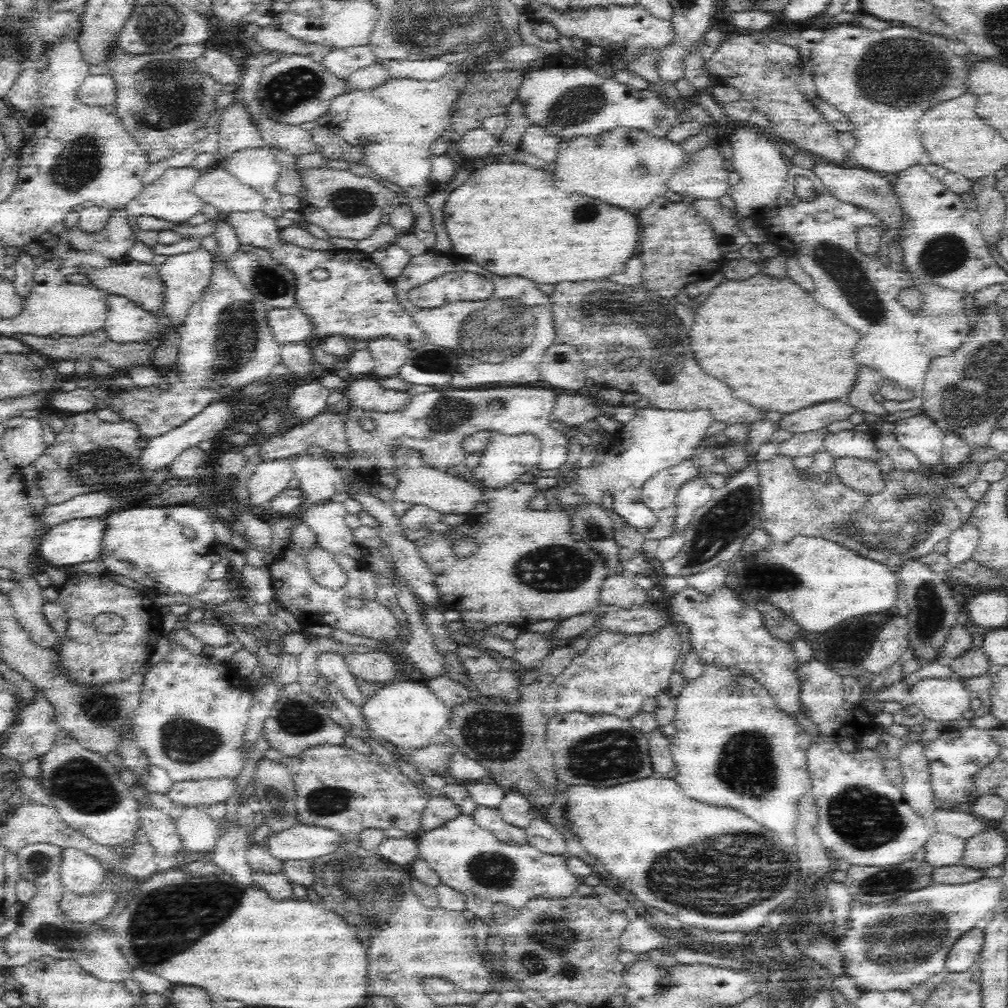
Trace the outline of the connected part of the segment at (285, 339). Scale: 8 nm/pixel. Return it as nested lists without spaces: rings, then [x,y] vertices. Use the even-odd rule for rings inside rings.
[[[297,304],[286,309],[268,307],[266,319],[280,346],[308,342],[312,337],[312,321]]]

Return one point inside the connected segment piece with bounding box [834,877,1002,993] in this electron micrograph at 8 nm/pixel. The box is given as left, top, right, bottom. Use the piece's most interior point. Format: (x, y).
(889, 946)

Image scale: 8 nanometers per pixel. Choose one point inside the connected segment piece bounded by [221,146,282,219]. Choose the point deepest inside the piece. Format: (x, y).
(258, 168)

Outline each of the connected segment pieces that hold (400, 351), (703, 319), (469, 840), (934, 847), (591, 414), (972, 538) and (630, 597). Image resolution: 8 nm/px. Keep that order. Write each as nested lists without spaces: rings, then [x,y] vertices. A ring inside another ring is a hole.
[[[378,337],[367,342],[375,367],[373,373],[379,377],[398,377],[399,368],[406,362],[410,349],[394,340],[394,337]]]
[[[759,273],[746,280],[727,280],[709,296],[695,310],[694,326],[689,330],[691,349],[703,372],[726,382],[734,398],[746,400],[766,413],[774,410],[787,415],[818,402],[840,400],[852,390],[858,372],[852,352],[859,334],[816,304],[798,282],[788,276],[772,278]]]
[[[460,813],[460,816],[454,817],[454,820],[449,820],[440,828],[425,832],[417,840],[417,843],[419,848],[418,859],[425,860],[437,872],[442,883],[461,892],[465,896],[465,909],[474,912],[476,917],[486,922],[489,935],[485,949],[496,957],[504,957],[505,955],[503,939],[492,934],[494,932],[492,910],[495,904],[502,903],[512,908],[520,908],[528,900],[536,897],[568,898],[568,896],[574,895],[576,888],[581,884],[581,878],[570,872],[568,865],[566,865],[567,855],[544,854],[528,842],[523,845],[503,843],[490,831],[480,828],[472,815],[464,813]]]
[[[934,832],[928,836],[924,861],[932,868],[960,865],[963,860],[965,840],[945,832]]]
[[[559,394],[553,405],[552,419],[568,426],[578,426],[602,414],[592,396]]]
[[[963,523],[948,539],[947,556],[950,568],[954,568],[972,558],[979,542],[978,530],[968,523]]]
[[[625,572],[610,574],[604,579],[599,592],[599,603],[618,609],[632,609],[648,602],[647,591],[636,584]]]

